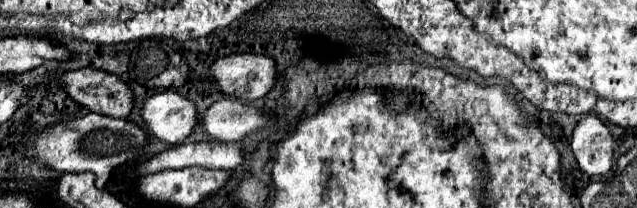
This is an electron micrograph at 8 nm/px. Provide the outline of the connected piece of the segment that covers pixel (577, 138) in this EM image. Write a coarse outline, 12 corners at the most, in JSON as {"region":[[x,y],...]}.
{"region":[[586,116],[570,146],[582,172],[602,176],[612,168],[608,126]]}

